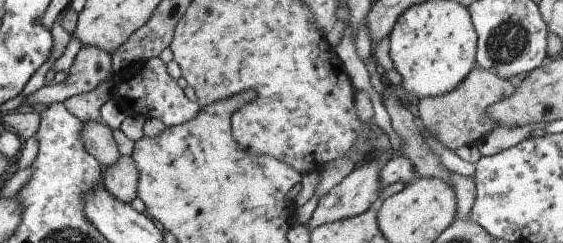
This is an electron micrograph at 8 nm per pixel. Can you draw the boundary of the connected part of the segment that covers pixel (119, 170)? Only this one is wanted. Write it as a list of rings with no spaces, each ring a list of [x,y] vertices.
[[[121,156],[115,165],[105,168],[103,176],[104,190],[113,199],[131,204],[138,197],[139,172],[131,156]]]

